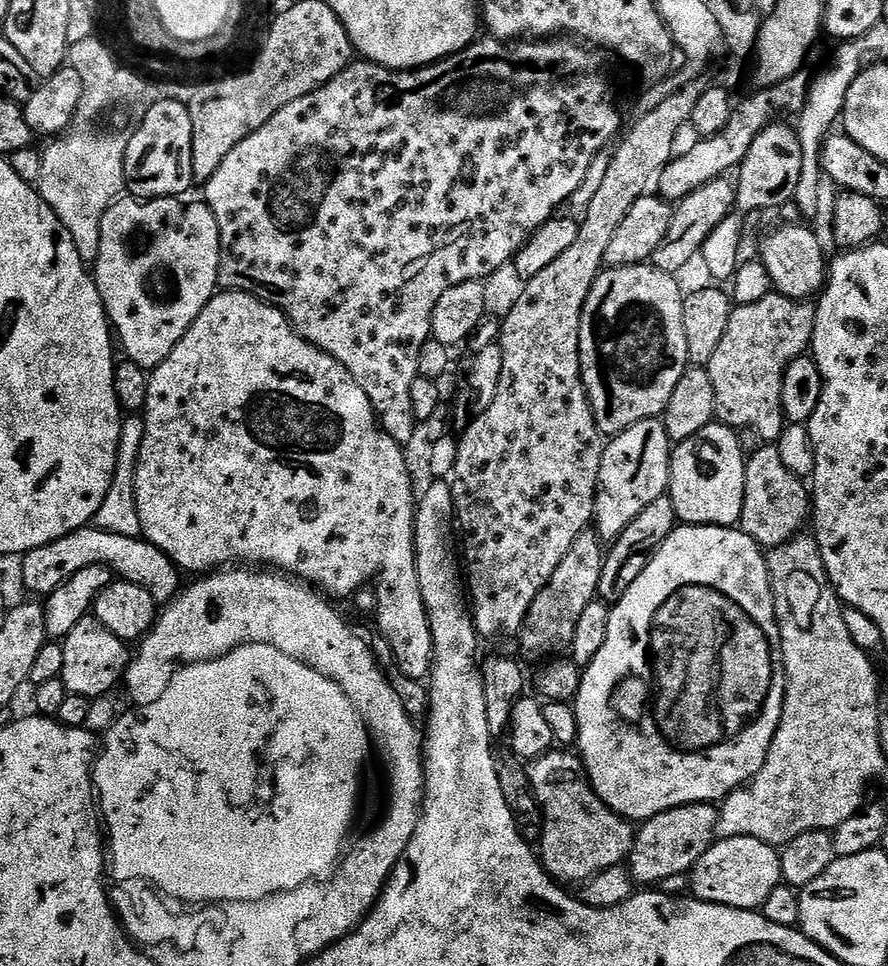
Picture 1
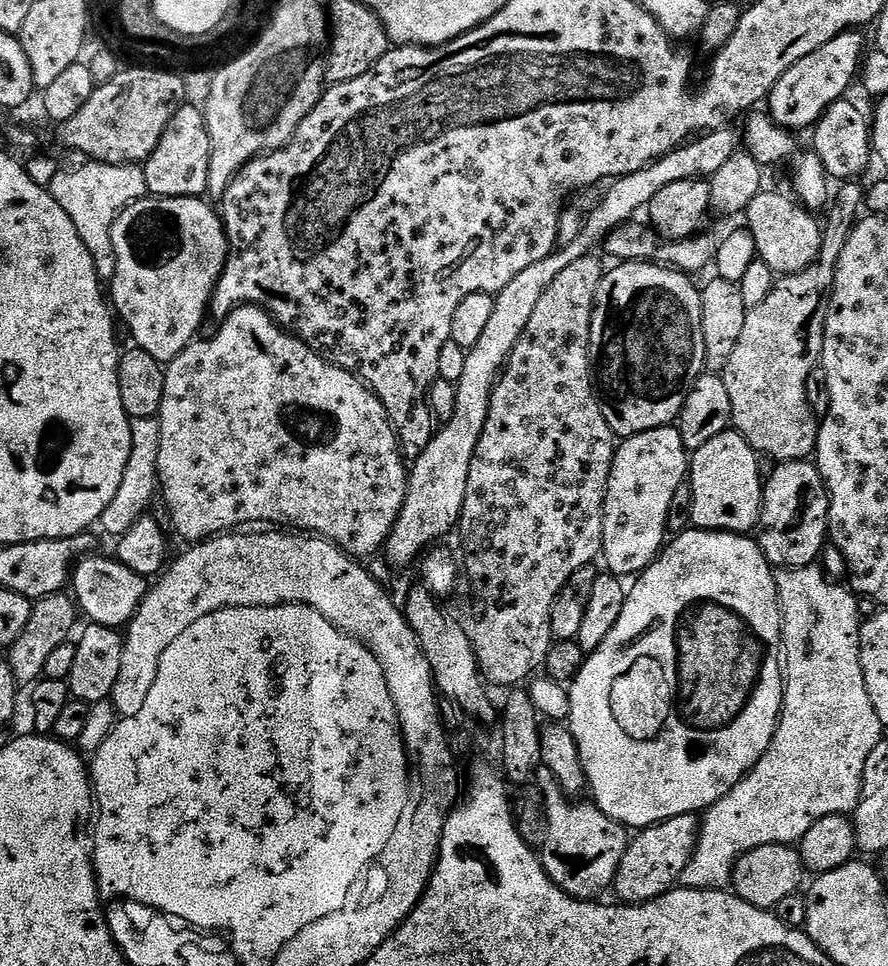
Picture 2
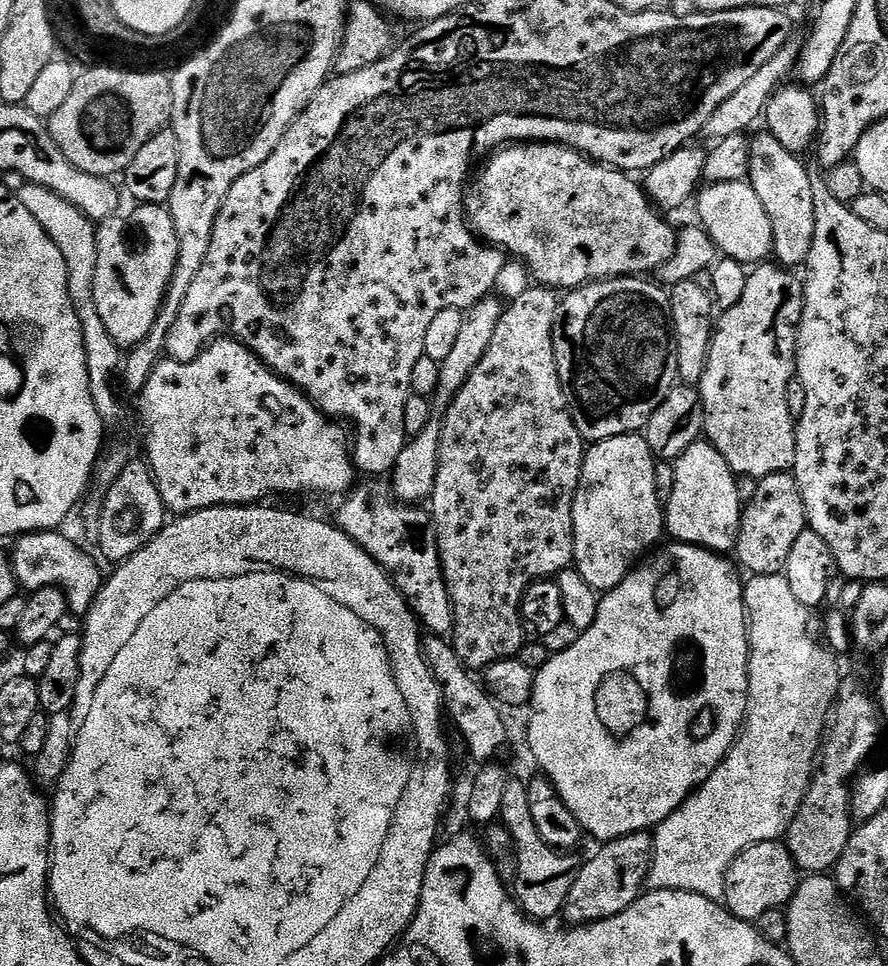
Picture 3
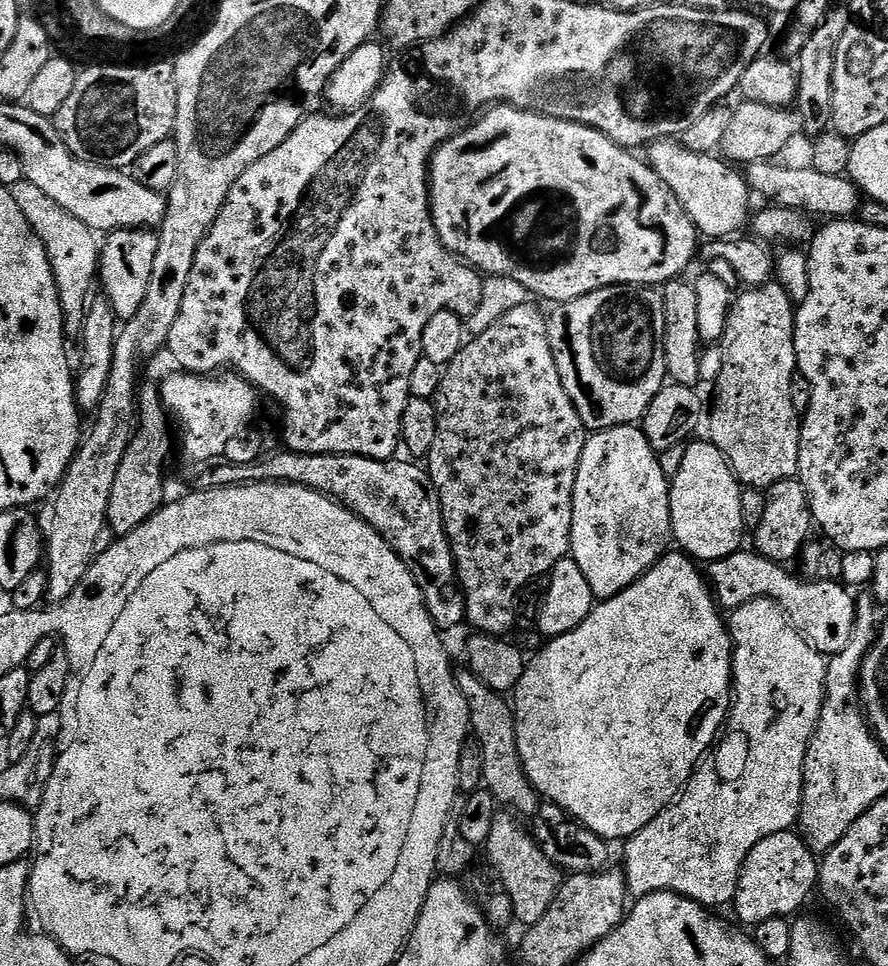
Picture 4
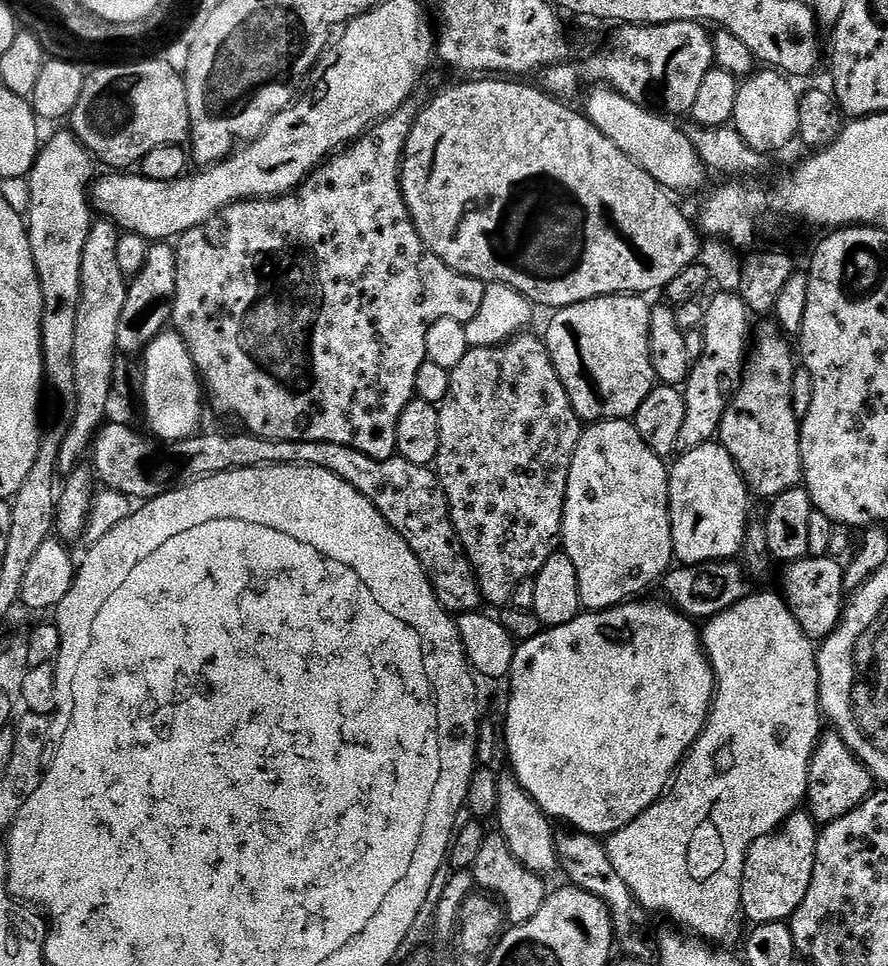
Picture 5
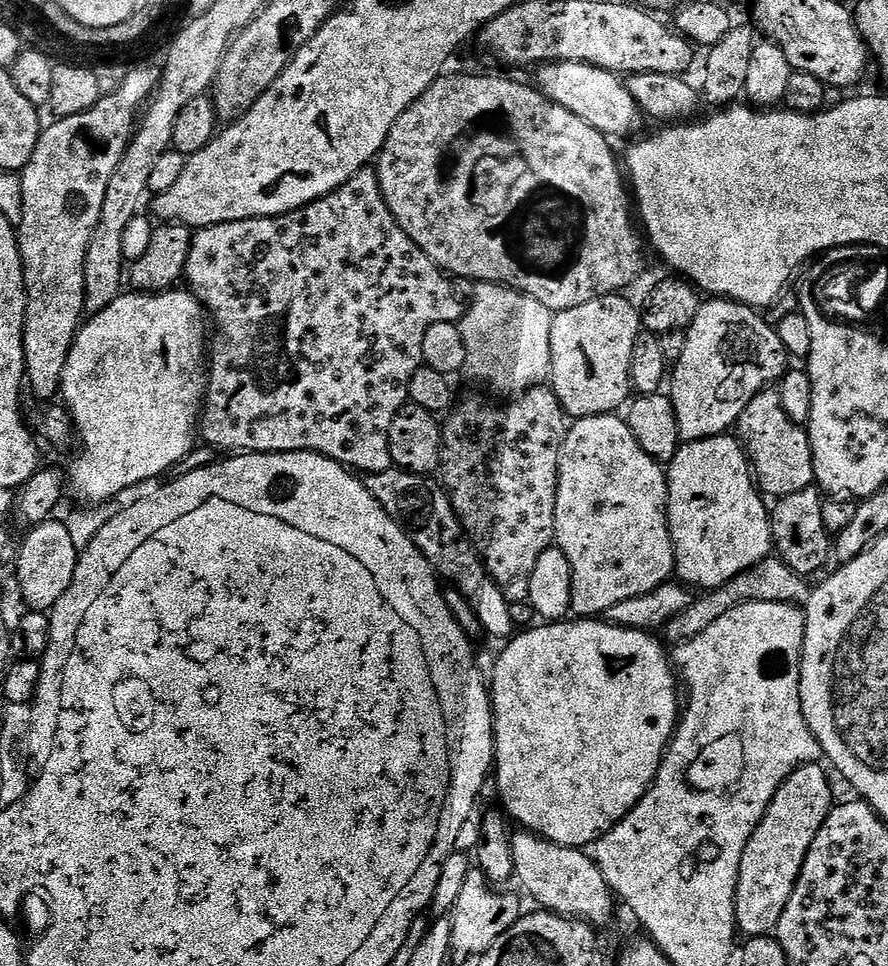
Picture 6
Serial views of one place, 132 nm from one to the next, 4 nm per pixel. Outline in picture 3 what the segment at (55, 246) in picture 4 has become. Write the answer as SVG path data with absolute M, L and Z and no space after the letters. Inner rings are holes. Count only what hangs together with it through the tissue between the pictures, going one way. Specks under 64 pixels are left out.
M27 183L18 193L22 206L38 218L38 222L46 230L46 234L56 241L62 258L66 258L68 271L68 289L74 302L74 310L78 314L78 322L82 326L82 342L86 346L86 370L90 374L90 392L94 399L95 409L107 431L118 430L128 422L128 414L114 394L112 378L114 372L122 368L122 349L110 338L110 330L102 326L102 317L98 314L98 306L94 306L94 274L98 266L98 246L96 245L96 228L93 221L78 211L70 202L66 202L58 194L40 187L38 184Z

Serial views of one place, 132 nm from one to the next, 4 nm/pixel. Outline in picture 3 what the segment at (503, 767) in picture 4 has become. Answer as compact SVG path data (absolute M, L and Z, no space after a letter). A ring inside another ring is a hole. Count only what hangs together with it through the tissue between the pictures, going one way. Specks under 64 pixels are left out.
M428 634L423 637L422 643L424 656L440 683L447 715L452 715L454 728L465 736L467 755L472 755L479 762L495 761L499 757L496 755L502 750L504 752L508 743L496 700L483 683L472 681L473 673L465 668L455 648L445 637Z

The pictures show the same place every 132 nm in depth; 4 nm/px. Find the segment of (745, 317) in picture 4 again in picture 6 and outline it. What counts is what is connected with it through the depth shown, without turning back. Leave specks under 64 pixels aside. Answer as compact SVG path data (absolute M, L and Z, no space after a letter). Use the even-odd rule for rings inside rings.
M770 391L758 393L742 411L738 439L748 454L761 493L768 498L779 498L813 487L816 475L807 431L786 414L779 391Z

